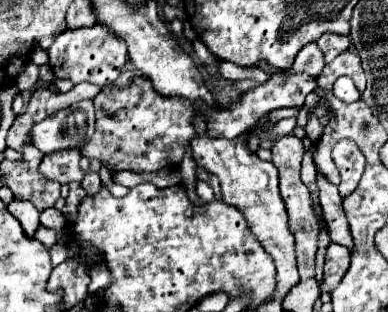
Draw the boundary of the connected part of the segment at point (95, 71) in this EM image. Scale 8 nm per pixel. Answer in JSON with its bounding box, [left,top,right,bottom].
[48,25,128,85]

